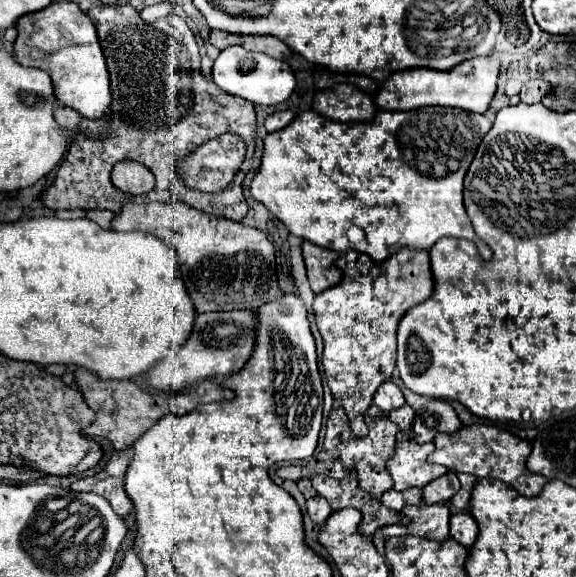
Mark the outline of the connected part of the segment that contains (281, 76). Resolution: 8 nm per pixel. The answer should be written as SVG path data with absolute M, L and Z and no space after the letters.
M230 46L220 52L220 56L214 60L212 66L212 80L220 90L260 106L276 106L286 98L290 98L290 94L296 88L296 78L288 62L270 58L268 54L262 52L244 50L242 46Z

